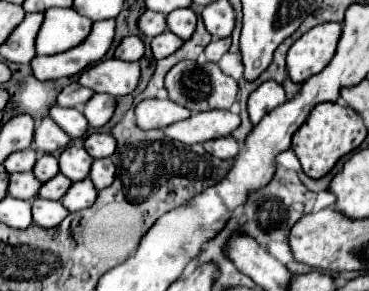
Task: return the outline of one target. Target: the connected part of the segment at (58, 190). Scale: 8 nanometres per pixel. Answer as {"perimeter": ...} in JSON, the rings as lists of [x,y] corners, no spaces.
{"perimeter":[[[57,173],[53,179],[49,179],[49,183],[43,183],[39,197],[61,201],[61,197],[67,193],[67,189],[71,185],[73,185],[73,181],[69,181],[69,177],[65,177],[63,173]]]}

